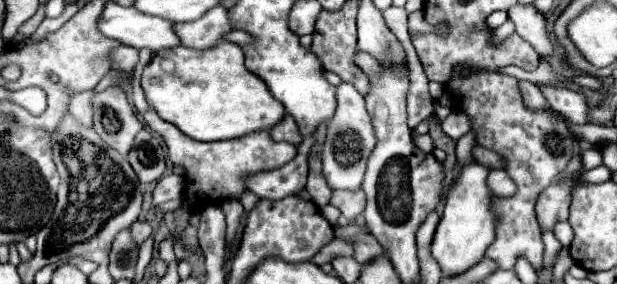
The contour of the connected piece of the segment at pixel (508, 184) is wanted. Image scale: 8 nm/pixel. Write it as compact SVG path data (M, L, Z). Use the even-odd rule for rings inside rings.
M492 170L488 176L488 186L496 196L512 196L516 192L514 180L508 176L508 172L504 174L504 170Z

